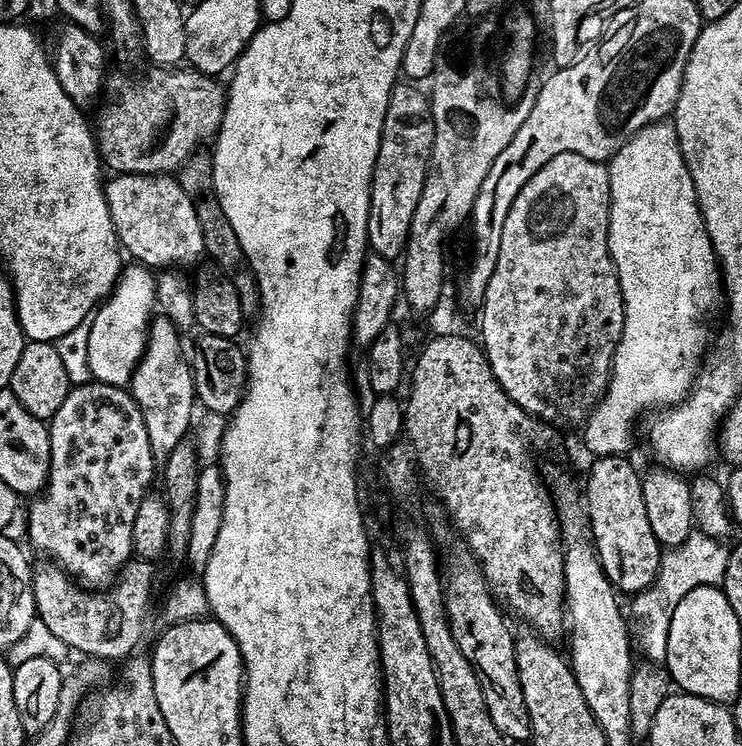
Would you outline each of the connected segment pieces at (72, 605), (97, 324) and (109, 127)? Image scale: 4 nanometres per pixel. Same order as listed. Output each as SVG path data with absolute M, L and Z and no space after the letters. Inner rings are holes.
M133 558L120 570L115 584L107 591L89 590L69 576L59 564L40 562L32 569L32 589L36 602L36 615L49 630L73 653L81 652L84 658L95 658L109 662L123 662L137 651L148 632L152 620L152 568L153 561Z
M132 262L121 271L116 287L95 309L88 328L84 356L88 359L91 379L98 384L113 384L119 388L131 385L137 375L144 347L148 344L148 325L156 308L156 278L153 269ZM92 324L92 325L91 325Z
M191 66L174 68L149 67L149 72L137 76L109 75L104 82L102 99L95 113L94 135L100 159L105 169L113 168L113 173L130 174L172 174L184 165L208 140L211 141L220 131L224 117L226 88L215 76L207 76Z

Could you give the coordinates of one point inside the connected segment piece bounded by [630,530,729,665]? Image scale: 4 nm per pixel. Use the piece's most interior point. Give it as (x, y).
(701, 561)

